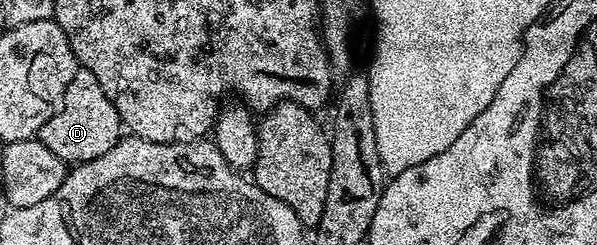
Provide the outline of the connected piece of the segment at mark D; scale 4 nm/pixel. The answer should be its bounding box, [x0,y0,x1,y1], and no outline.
[36,67,123,163]

